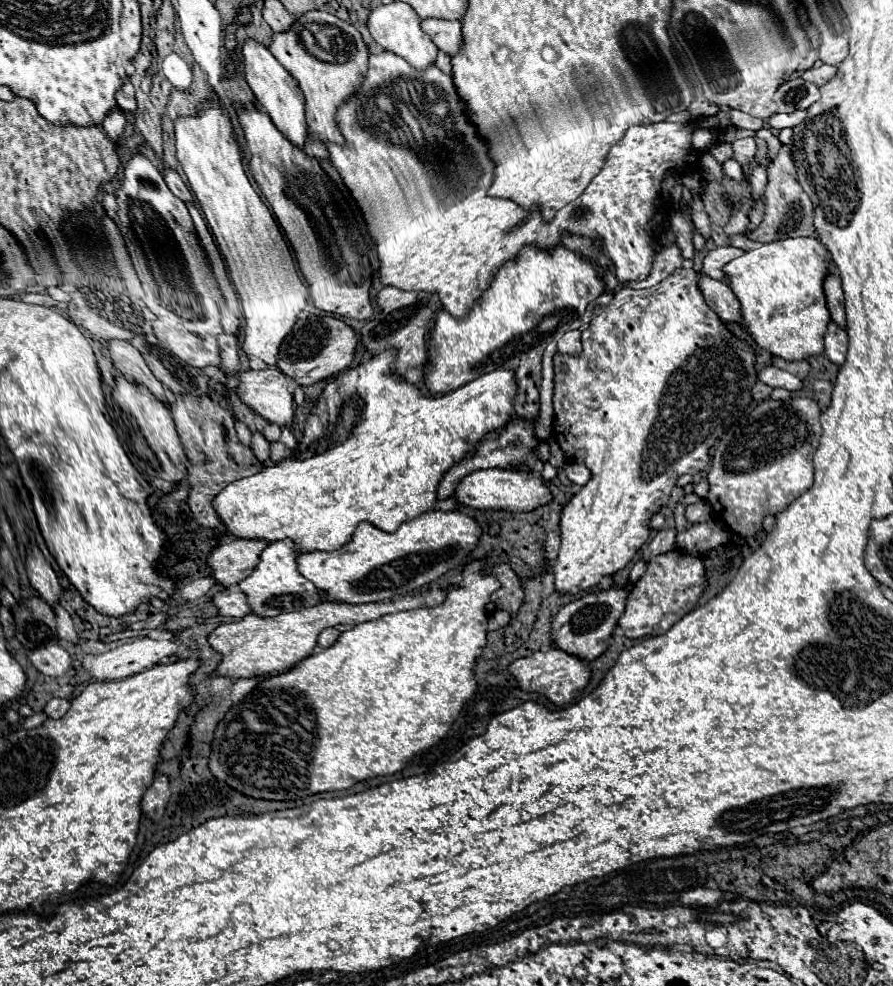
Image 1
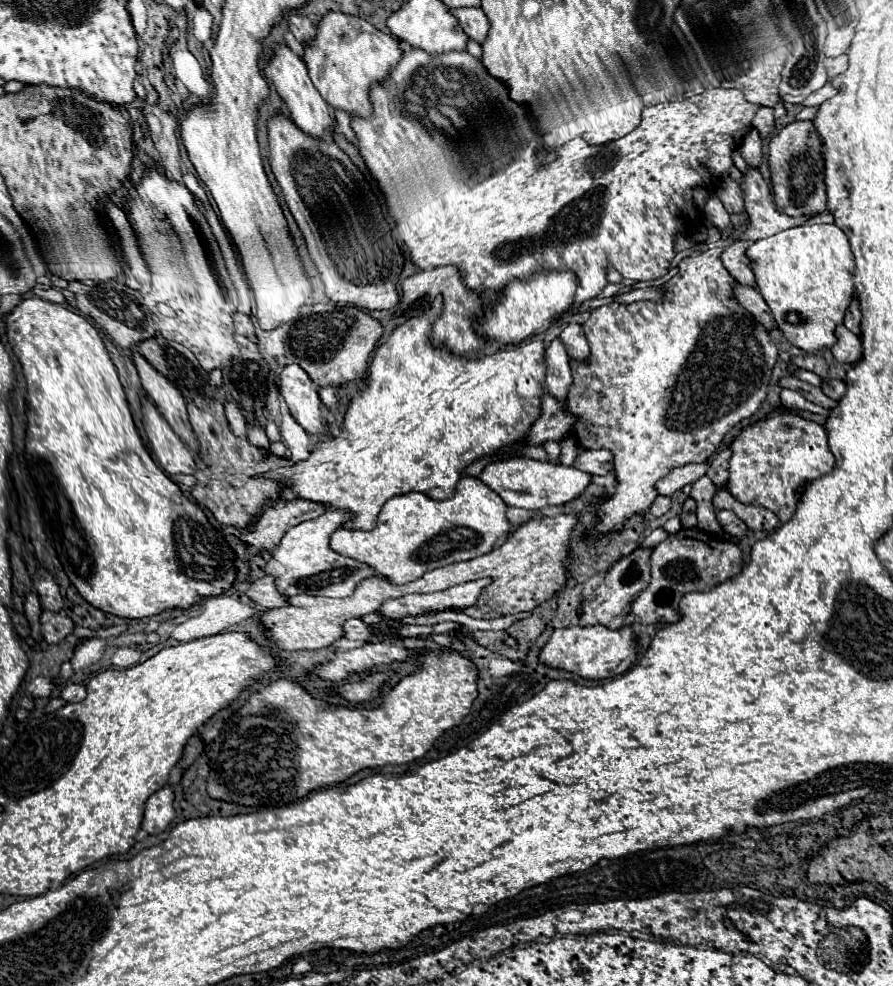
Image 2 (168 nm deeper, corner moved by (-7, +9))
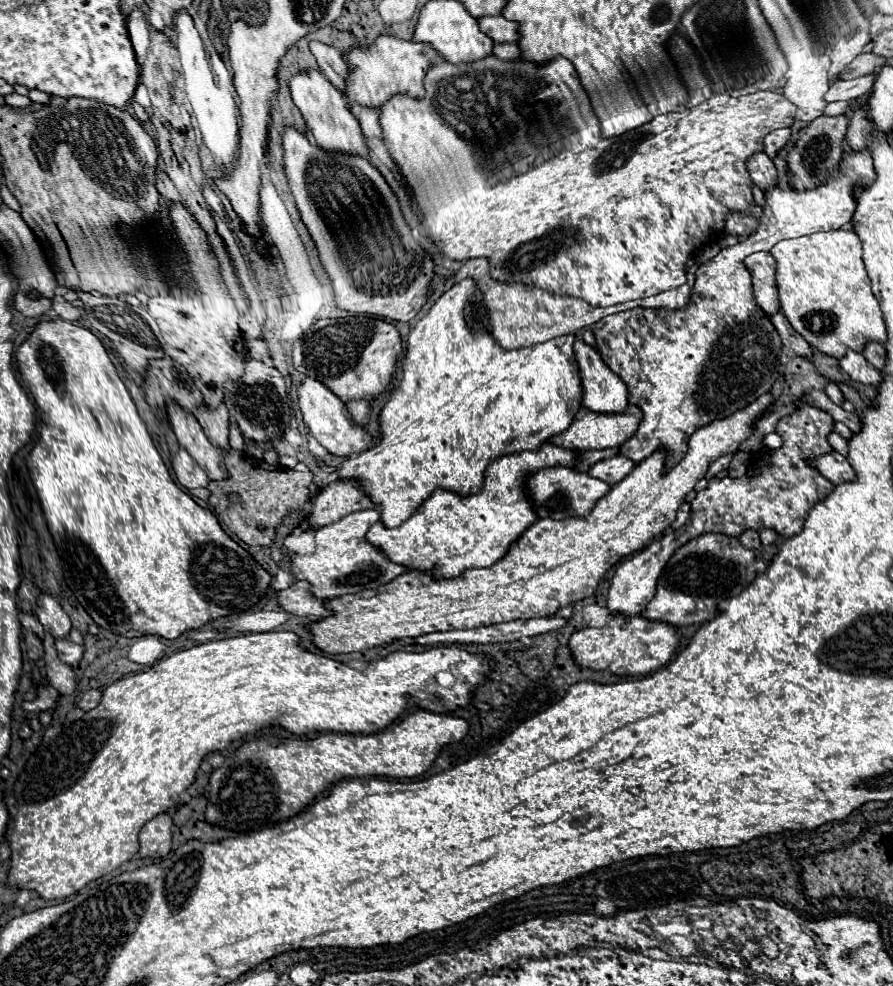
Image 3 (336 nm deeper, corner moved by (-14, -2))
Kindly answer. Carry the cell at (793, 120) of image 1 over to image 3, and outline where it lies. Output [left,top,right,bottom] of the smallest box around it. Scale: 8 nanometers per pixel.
[824,75,874,103]

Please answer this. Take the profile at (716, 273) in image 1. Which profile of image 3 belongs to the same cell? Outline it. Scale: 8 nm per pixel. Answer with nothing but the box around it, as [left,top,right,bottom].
[744,251,780,313]

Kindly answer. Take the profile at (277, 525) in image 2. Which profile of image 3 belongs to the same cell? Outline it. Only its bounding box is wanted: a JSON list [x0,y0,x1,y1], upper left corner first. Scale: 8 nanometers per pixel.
[306,481,374,529]

